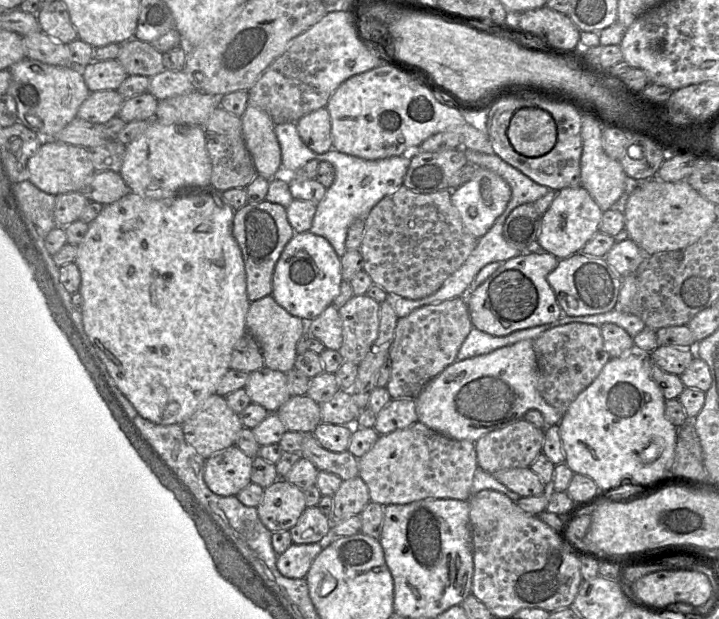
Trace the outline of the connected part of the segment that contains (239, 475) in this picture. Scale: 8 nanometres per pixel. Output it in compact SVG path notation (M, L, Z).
M231 446L206 459L204 479L215 494L235 496L251 483L252 466L253 458Z

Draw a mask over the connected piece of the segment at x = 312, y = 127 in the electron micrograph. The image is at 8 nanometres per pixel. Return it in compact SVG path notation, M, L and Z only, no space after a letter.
M326 107L303 116L296 124L302 141L312 151L322 154L332 149L331 117Z

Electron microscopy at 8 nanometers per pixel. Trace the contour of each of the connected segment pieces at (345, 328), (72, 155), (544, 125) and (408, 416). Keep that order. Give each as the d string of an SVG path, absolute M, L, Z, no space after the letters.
M366 294L353 295L338 311L342 319L342 346L338 351L344 361L359 365L378 337L380 303Z
M45 139L39 150L28 161L29 181L40 190L57 196L81 192L96 173L89 150L55 139Z
M522 108L511 118L507 137L517 153L528 158L537 158L554 148L557 128L547 111Z
M392 399L377 414L374 425L379 435L405 429L418 421L415 399Z

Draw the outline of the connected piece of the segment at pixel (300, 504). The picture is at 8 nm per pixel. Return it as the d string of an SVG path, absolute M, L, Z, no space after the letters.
M278 479L272 485L264 488L261 502L256 507L262 523L272 532L290 530L306 508L303 490L285 479Z

